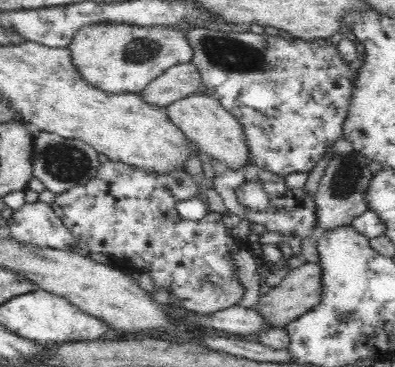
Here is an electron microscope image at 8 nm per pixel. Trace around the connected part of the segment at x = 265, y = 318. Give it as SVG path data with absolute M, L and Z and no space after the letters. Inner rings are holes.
M306 263L290 271L283 279L274 279L266 294L260 294L254 311L260 315L262 330L285 327L295 318L314 308L320 299L321 269L318 263Z

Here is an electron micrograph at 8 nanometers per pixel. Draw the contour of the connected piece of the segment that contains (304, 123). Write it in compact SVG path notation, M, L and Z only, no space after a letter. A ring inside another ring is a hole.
M193 27L185 32L184 35L186 35L186 41L188 41L190 49L192 49L192 58L190 58L189 63L198 69L201 83L207 88L205 94L215 98L222 106L229 109L229 111L235 114L245 126L250 146L253 146L251 148L253 162L260 168L269 170L274 174L282 175L283 177L292 174L292 172L312 172L312 170L316 168L316 164L324 158L326 148L328 148L328 146L333 146L334 143L342 137L342 124L344 124L344 118L346 118L346 110L348 110L348 102L350 102L350 94L352 94L356 70L350 69L349 63L344 63L344 61L342 61L336 46L327 42L327 39L314 39L310 42L303 41L302 39L288 41L283 37L272 36L267 33L256 34L251 31L227 33L202 27Z

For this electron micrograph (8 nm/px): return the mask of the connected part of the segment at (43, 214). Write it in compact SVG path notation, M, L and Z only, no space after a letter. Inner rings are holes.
M44 202L25 203L8 222L10 233L22 242L63 250L75 244L72 234Z

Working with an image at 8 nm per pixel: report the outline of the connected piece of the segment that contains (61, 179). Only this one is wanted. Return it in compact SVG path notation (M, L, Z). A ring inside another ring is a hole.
M40 130L32 136L32 174L41 180L46 190L62 194L75 186L87 186L87 182L97 173L99 152L88 142L62 138L54 132Z

